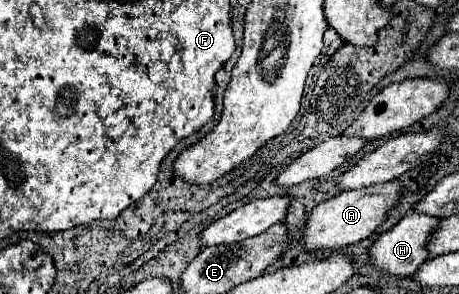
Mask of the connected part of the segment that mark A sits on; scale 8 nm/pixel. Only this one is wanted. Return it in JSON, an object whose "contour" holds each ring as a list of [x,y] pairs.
{"contour":[[[384,182],[376,186],[368,186],[362,190],[350,190],[350,192],[338,192],[336,196],[320,202],[314,206],[314,210],[306,216],[306,224],[300,232],[300,244],[306,252],[314,254],[318,250],[342,250],[354,242],[360,242],[368,234],[372,234],[384,220],[386,212],[394,202],[398,200],[398,182]]]}

